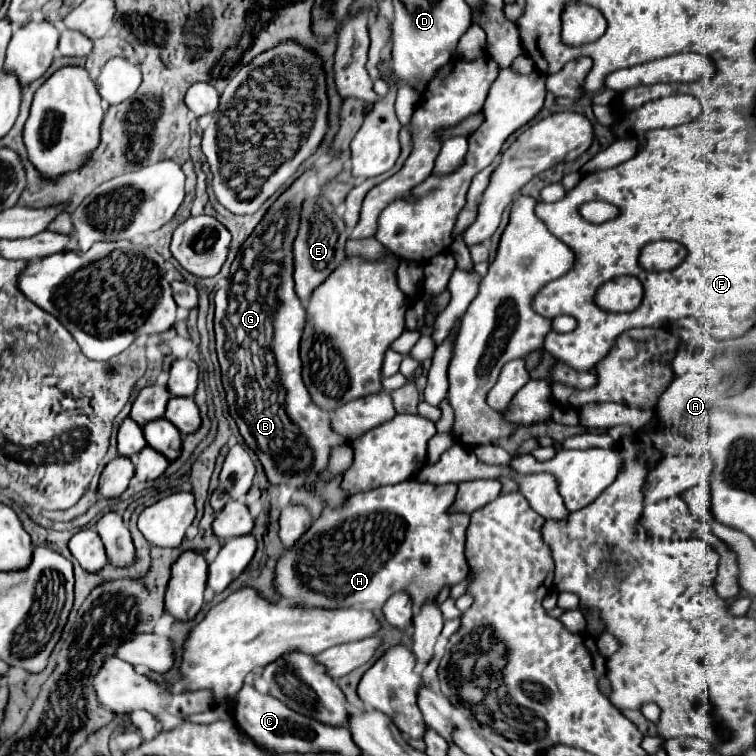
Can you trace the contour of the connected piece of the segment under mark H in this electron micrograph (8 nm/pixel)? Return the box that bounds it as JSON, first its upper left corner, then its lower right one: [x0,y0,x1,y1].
[274,480,470,610]

